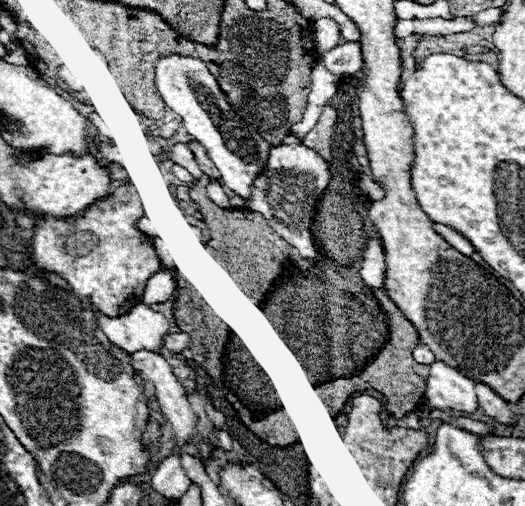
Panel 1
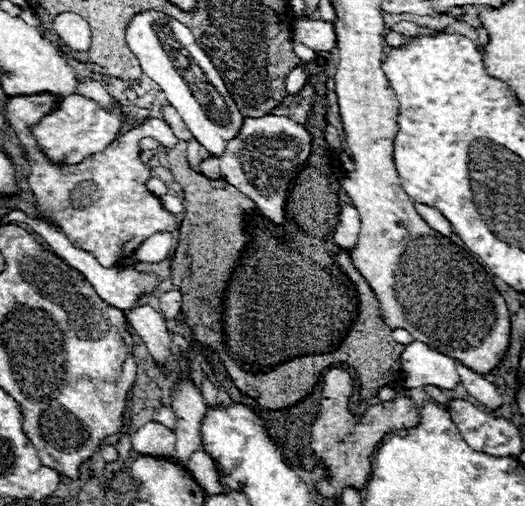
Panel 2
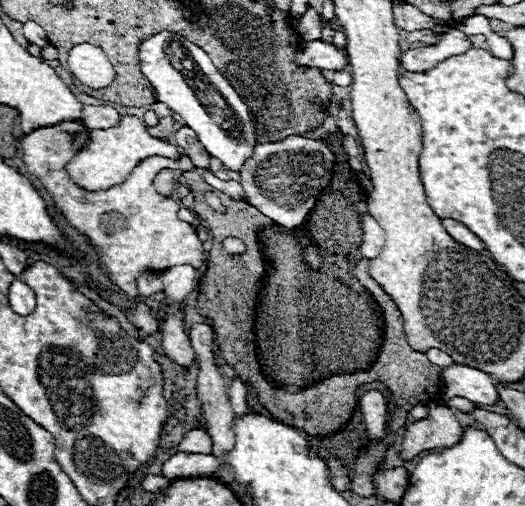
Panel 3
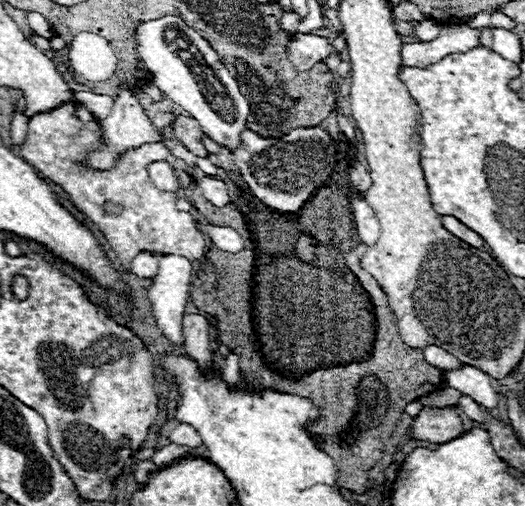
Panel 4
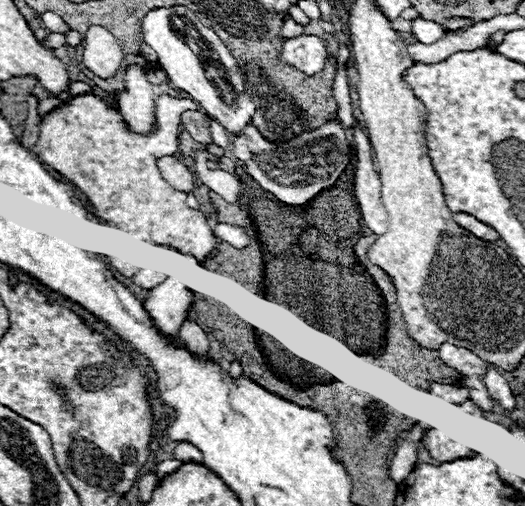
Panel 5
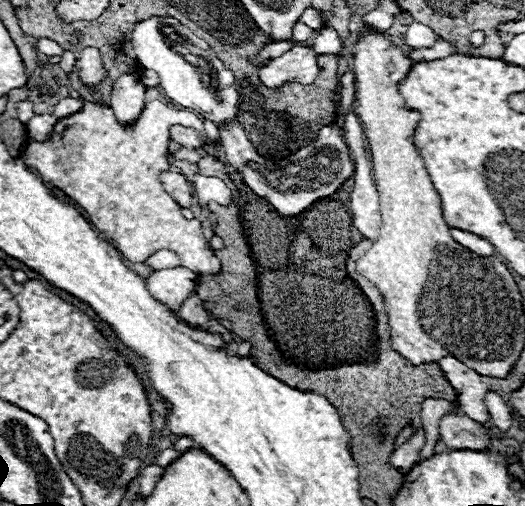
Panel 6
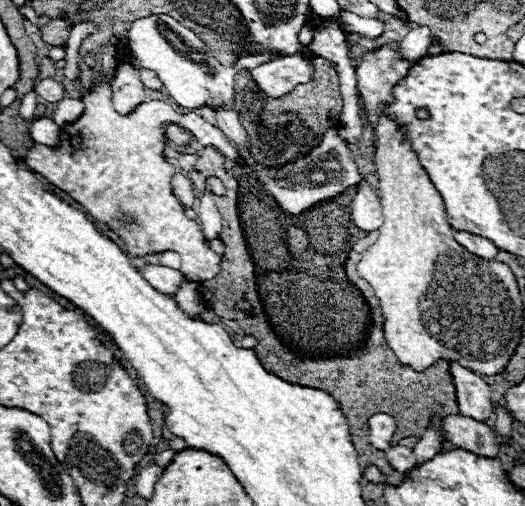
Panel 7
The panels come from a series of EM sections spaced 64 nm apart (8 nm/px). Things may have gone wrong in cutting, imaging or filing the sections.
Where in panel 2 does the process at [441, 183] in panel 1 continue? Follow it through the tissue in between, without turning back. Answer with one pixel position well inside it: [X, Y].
[464, 146]

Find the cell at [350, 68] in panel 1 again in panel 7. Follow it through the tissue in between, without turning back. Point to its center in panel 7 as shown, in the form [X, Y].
[277, 78]

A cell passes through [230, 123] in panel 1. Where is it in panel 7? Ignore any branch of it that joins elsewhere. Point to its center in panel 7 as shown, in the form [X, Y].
[190, 75]

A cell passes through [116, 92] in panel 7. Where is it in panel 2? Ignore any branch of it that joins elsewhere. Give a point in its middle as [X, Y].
[80, 128]

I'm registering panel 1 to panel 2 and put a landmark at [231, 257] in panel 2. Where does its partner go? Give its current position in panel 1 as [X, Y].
[258, 285]

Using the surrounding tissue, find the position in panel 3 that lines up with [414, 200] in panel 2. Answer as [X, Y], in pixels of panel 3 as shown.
[437, 215]

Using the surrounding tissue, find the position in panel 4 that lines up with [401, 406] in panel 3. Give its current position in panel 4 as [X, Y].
[394, 400]

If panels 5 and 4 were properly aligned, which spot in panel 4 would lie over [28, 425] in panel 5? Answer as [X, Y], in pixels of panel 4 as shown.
[23, 407]

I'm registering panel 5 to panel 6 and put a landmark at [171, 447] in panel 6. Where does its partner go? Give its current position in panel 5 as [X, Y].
[168, 454]

